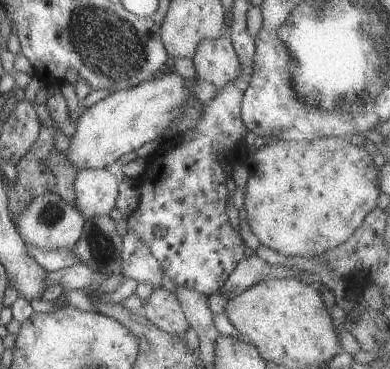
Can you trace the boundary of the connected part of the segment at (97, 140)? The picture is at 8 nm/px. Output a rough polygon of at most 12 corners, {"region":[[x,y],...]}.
{"region":[[165,70],[82,109],[63,153],[112,168],[182,118],[196,77]]}

